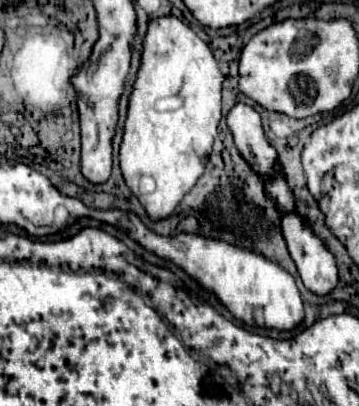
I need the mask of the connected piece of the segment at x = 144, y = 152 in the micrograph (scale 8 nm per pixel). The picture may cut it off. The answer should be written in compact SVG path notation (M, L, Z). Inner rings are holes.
M159 16L147 24L119 166L125 184L153 222L167 218L205 170L221 120L221 82L223 74L211 48L177 16Z

